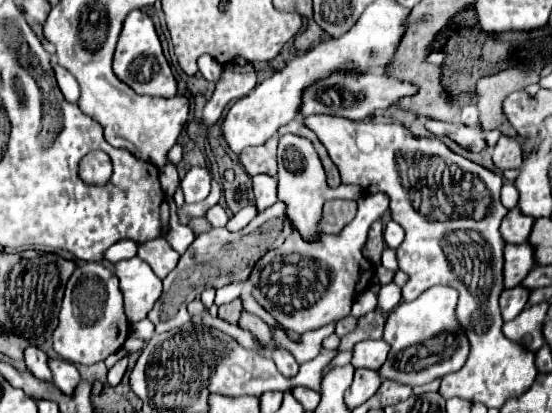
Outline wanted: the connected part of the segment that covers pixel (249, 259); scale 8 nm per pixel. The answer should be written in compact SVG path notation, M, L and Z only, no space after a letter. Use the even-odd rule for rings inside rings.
M277 201L271 209L259 213L245 229L231 233L227 229L211 229L201 233L187 253L179 259L179 265L165 277L163 281L163 297L157 301L155 309L149 313L149 319L155 325L155 333L163 333L169 329L183 327L191 323L191 315L187 313L187 303L201 295L205 289L219 289L227 283L245 283L255 267L255 263L271 249L283 245L283 241L293 233L291 223L285 215L285 205Z

